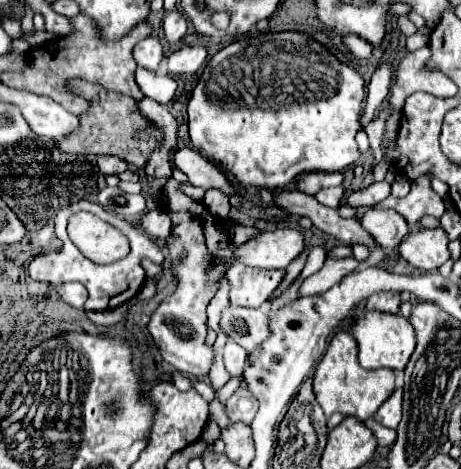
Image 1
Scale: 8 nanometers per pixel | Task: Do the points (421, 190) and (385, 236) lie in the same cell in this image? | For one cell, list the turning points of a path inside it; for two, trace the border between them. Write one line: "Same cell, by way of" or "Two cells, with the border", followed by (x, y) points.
Two cells, with the border (371, 209), (396, 210), (396, 212), (399, 212), (405, 218), (405, 221), (409, 224), (410, 230)

